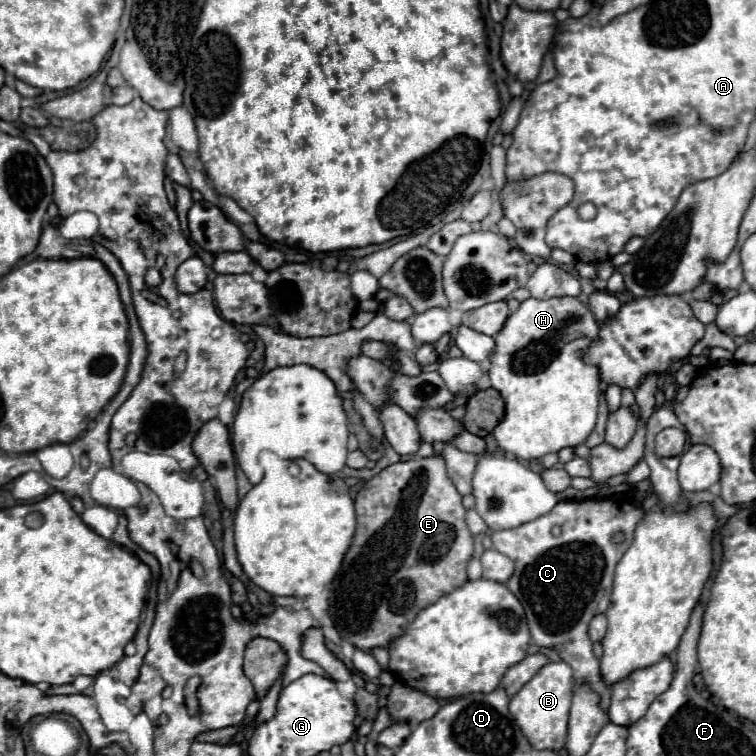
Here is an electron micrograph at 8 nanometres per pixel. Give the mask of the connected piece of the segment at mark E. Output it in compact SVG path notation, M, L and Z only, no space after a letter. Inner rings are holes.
M441 456L413 458L397 462L375 474L355 496L357 532L343 566L333 580L335 628L341 638L355 648L371 652L373 648L387 648L395 638L403 636L419 610L437 602L443 594L467 582L467 562L473 556L473 534L465 522L465 508L461 494L447 478L445 460Z

